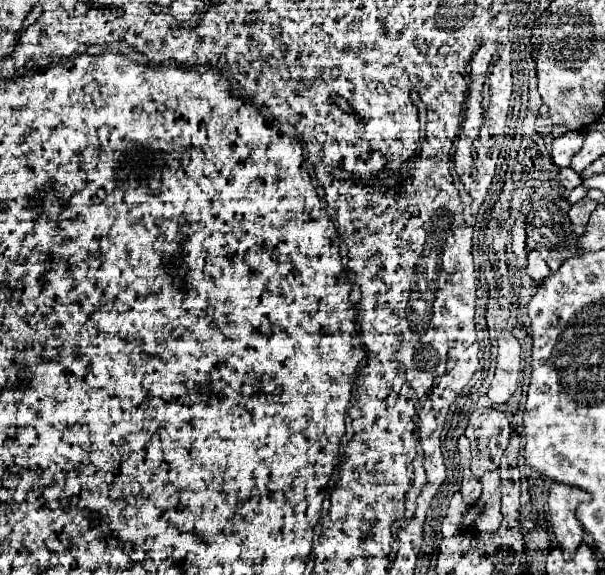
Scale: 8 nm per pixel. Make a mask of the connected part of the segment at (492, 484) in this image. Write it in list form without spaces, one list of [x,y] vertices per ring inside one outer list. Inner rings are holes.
[[[485,472],[481,484],[483,484],[483,494],[473,506],[469,506],[469,510],[463,516],[463,524],[467,528],[473,528],[475,532],[497,532],[503,520],[499,510],[499,500],[501,500],[499,474]]]

